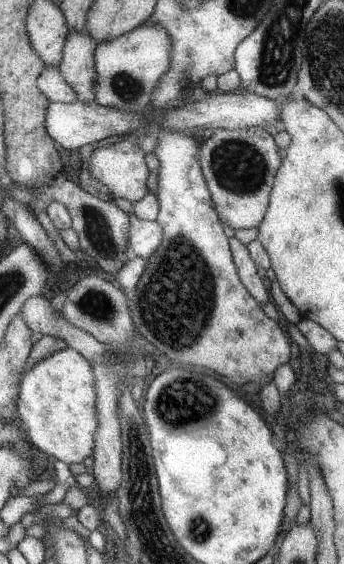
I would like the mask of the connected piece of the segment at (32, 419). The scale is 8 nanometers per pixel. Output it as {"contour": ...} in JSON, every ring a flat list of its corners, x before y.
{"contour":[[72,348,58,350,25,372,18,385,16,402,24,439,53,460,79,464,93,452,95,390,90,362]]}

